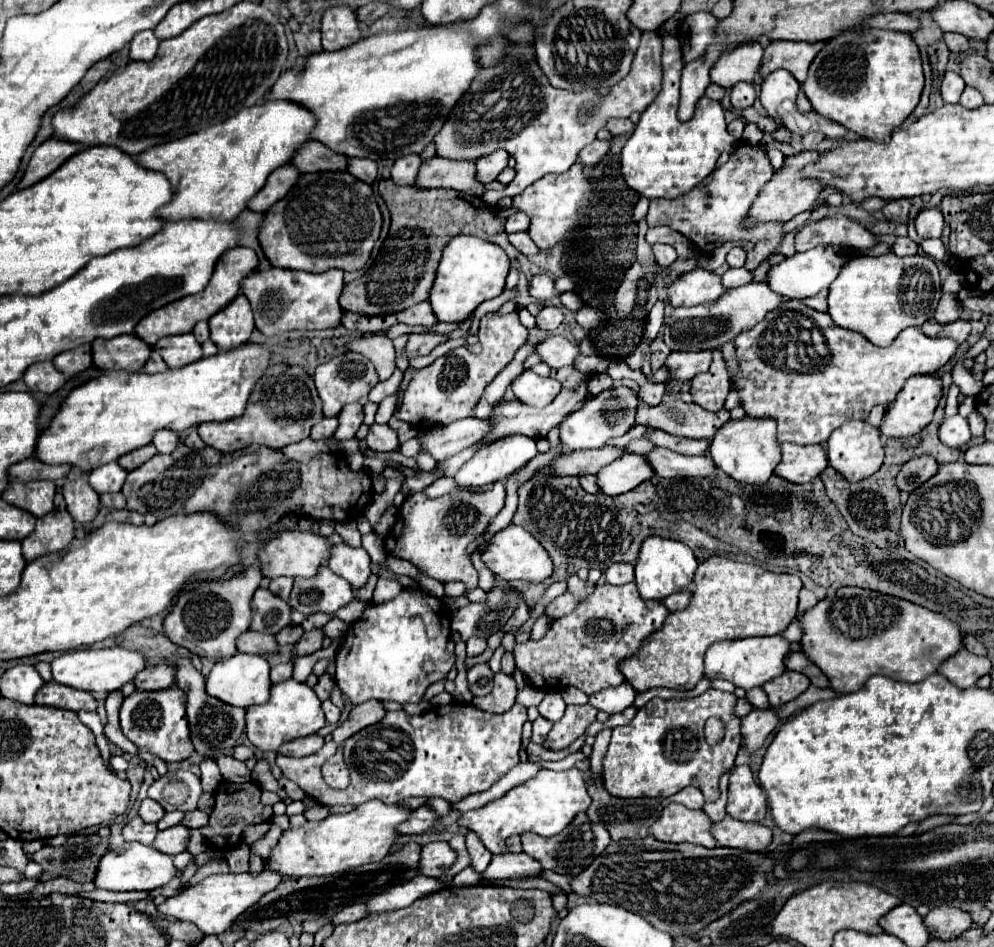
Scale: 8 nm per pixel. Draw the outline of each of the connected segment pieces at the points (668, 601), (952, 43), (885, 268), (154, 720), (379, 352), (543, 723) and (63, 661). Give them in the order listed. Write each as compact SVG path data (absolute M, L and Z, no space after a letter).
M677 592L677 594L671 594L671 596L667 596L665 600L663 600L663 604L671 610L671 612L675 612L675 610L685 610L687 606L689 606L689 602L691 602L691 592Z
M947 32L945 34L945 42L947 42L951 52L967 52L967 48L969 48L969 38L965 38L963 34Z
M893 252L875 258L857 256L829 288L829 314L837 326L863 334L875 346L889 346L901 330L931 320L939 298L941 278L931 258L919 254L899 258Z
M177 686L155 692L135 690L121 704L121 730L137 748L143 748L165 762L181 762L193 754L193 744L185 718L185 704L187 694Z
M373 336L373 338L355 340L349 344L349 350L361 352L363 356L367 356L375 364L381 380L391 378L391 374L397 368L395 366L395 348L387 336Z
M539 716L539 718L533 722L533 738L531 738L531 740L533 740L535 744L543 744L543 740L545 740L545 736L549 734L551 726L553 726L553 724L551 724L549 720L545 720L545 718Z
M121 646L107 648L107 650L73 650L65 652L63 656L55 658L51 662L51 672L53 672L53 682L65 684L71 688L87 690L87 692L113 692L119 690L123 684L131 682L137 672L145 668L145 660L139 652L125 650Z

